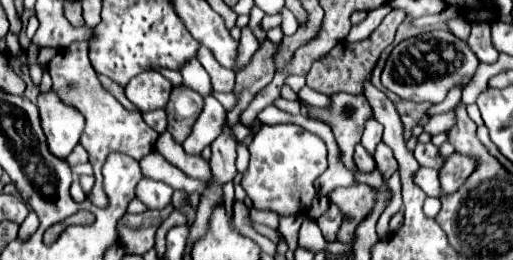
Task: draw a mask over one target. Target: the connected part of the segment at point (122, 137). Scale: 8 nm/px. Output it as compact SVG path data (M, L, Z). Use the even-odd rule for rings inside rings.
M73 42L71 46L59 50L57 56L47 64L47 70L53 78L53 90L59 94L59 98L69 106L79 108L81 114L85 116L85 130L81 134L81 146L89 152L89 162L93 164L93 170L95 170L95 186L87 194L87 198L95 206L105 208L107 196L101 188L101 166L103 166L105 158L111 152L123 152L127 156L133 156L135 160L141 160L145 154L149 154L153 150L159 134L143 122L139 112L125 110L115 100L115 96L103 88L103 84L97 78L97 72L93 70L93 66L87 58L85 42Z

